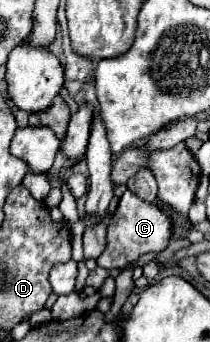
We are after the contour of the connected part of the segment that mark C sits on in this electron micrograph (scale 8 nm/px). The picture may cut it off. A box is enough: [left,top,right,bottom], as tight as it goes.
[97,192,171,268]

